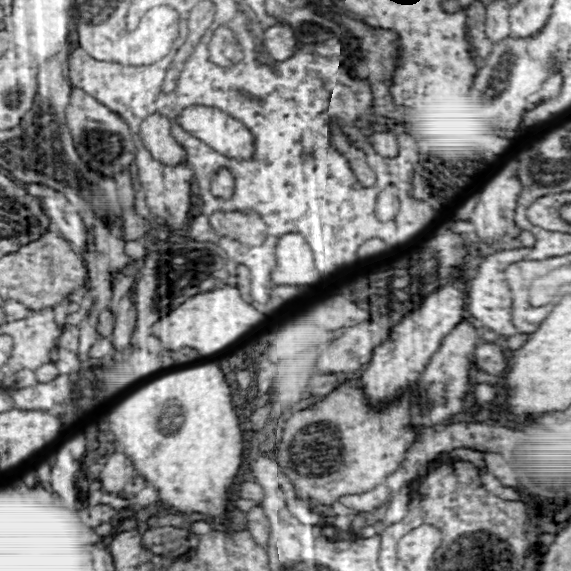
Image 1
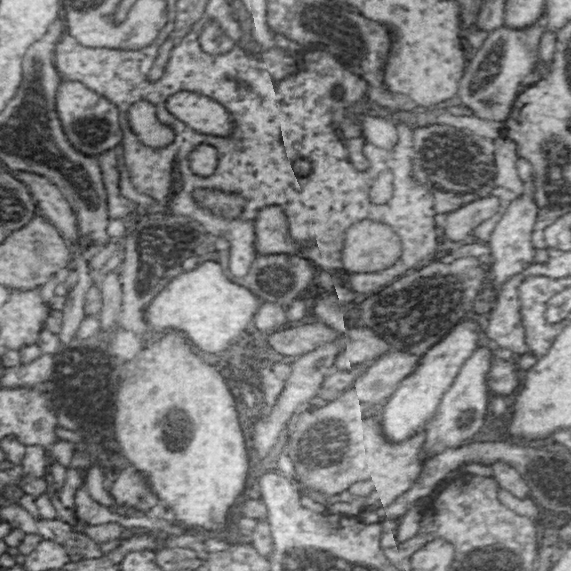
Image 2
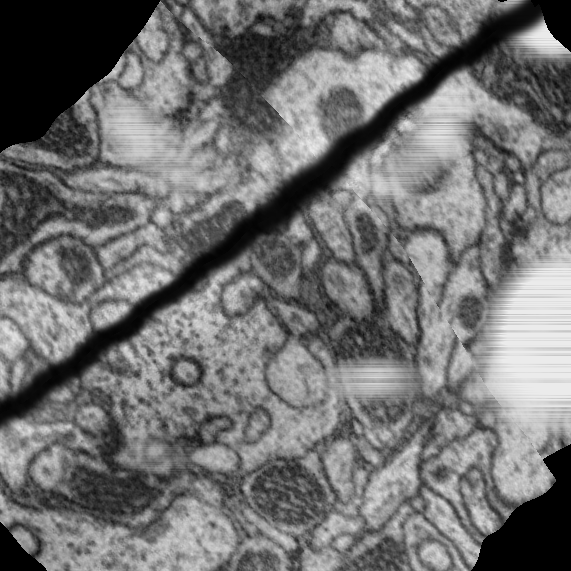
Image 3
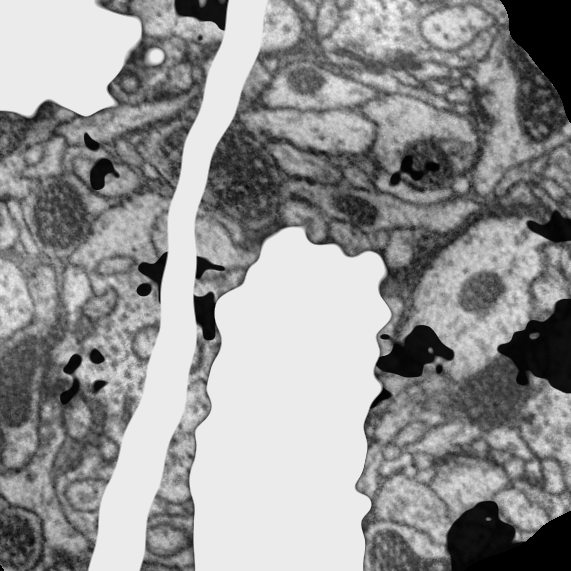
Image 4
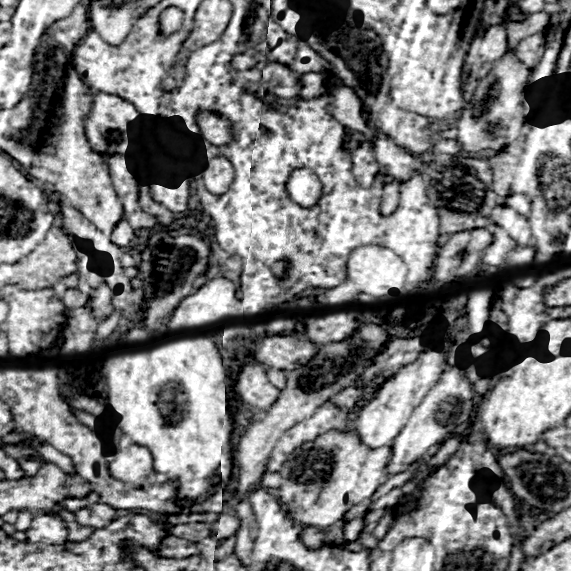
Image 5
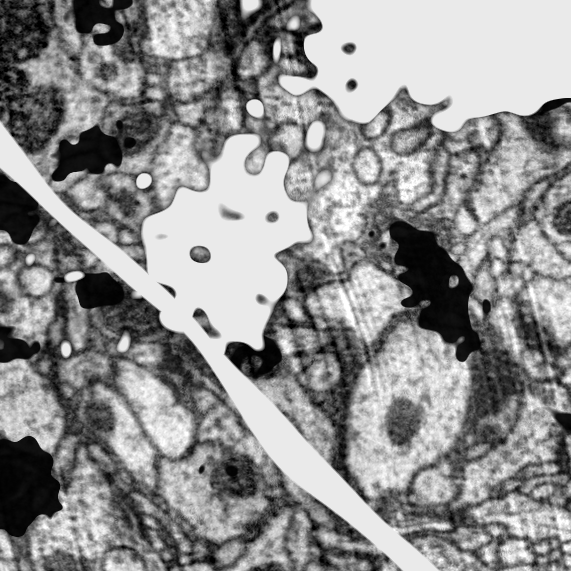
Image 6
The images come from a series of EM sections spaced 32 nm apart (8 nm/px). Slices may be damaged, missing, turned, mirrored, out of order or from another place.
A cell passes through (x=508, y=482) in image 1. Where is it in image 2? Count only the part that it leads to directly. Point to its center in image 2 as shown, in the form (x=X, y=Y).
(x=507, y=479)

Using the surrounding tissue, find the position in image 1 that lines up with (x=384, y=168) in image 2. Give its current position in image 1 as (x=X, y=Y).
(x=389, y=180)

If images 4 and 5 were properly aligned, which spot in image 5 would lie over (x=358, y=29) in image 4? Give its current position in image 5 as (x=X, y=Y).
(x=459, y=486)

